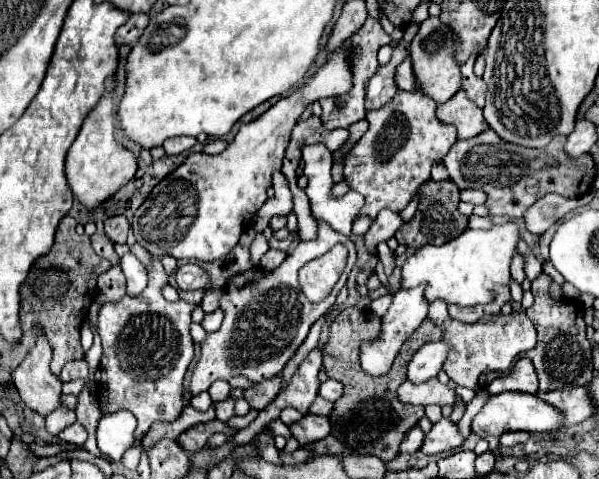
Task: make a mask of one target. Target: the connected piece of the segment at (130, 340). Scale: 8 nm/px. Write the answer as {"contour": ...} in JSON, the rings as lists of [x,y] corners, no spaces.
{"contour":[[[151,256],[147,276],[149,284],[139,296],[125,294],[119,302],[103,304],[97,318],[103,344],[99,382],[101,410],[125,408],[133,412],[137,418],[137,442],[141,442],[155,420],[175,420],[185,408],[183,380],[195,354],[189,332],[191,312],[199,306],[185,300],[167,302],[163,298],[161,290],[169,284],[169,274],[159,256]]]}

